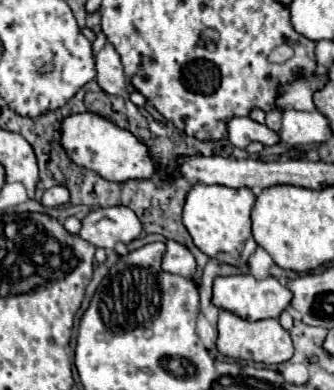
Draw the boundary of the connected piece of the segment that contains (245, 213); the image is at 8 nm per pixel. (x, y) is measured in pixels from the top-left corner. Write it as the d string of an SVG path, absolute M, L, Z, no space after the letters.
M193 184L183 206L183 224L189 230L197 248L205 252L209 258L233 266L243 266L257 248L257 242L253 240L251 234L253 202L255 202L255 194L249 188L233 190L227 186Z

